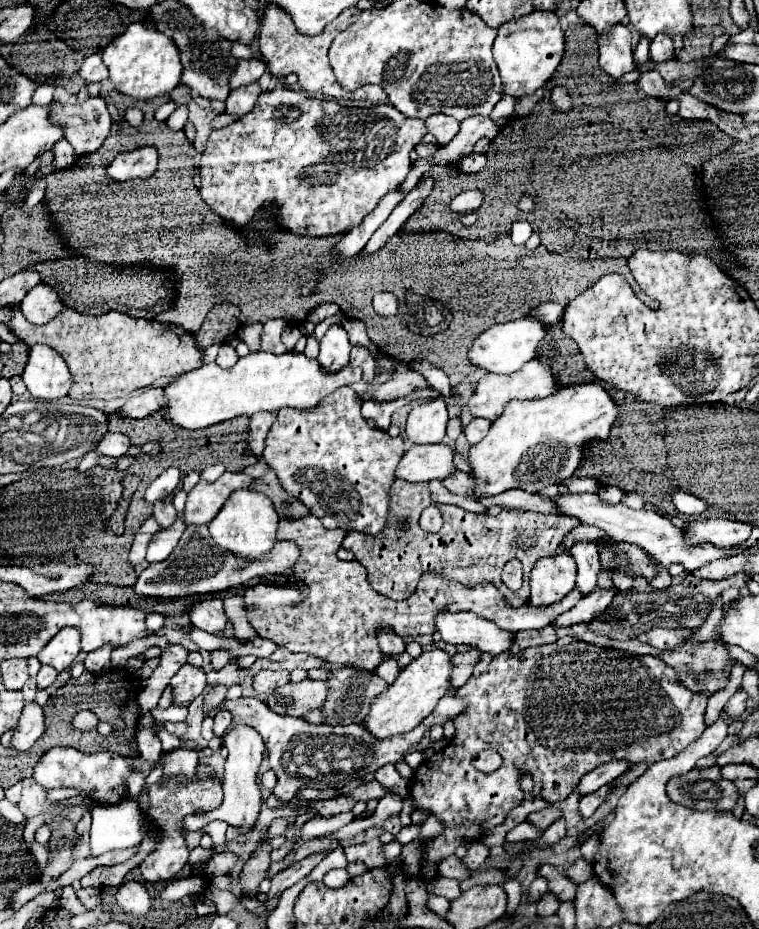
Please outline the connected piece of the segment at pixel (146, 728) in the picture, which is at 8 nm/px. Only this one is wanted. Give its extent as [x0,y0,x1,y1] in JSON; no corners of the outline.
[136,712,160,764]

